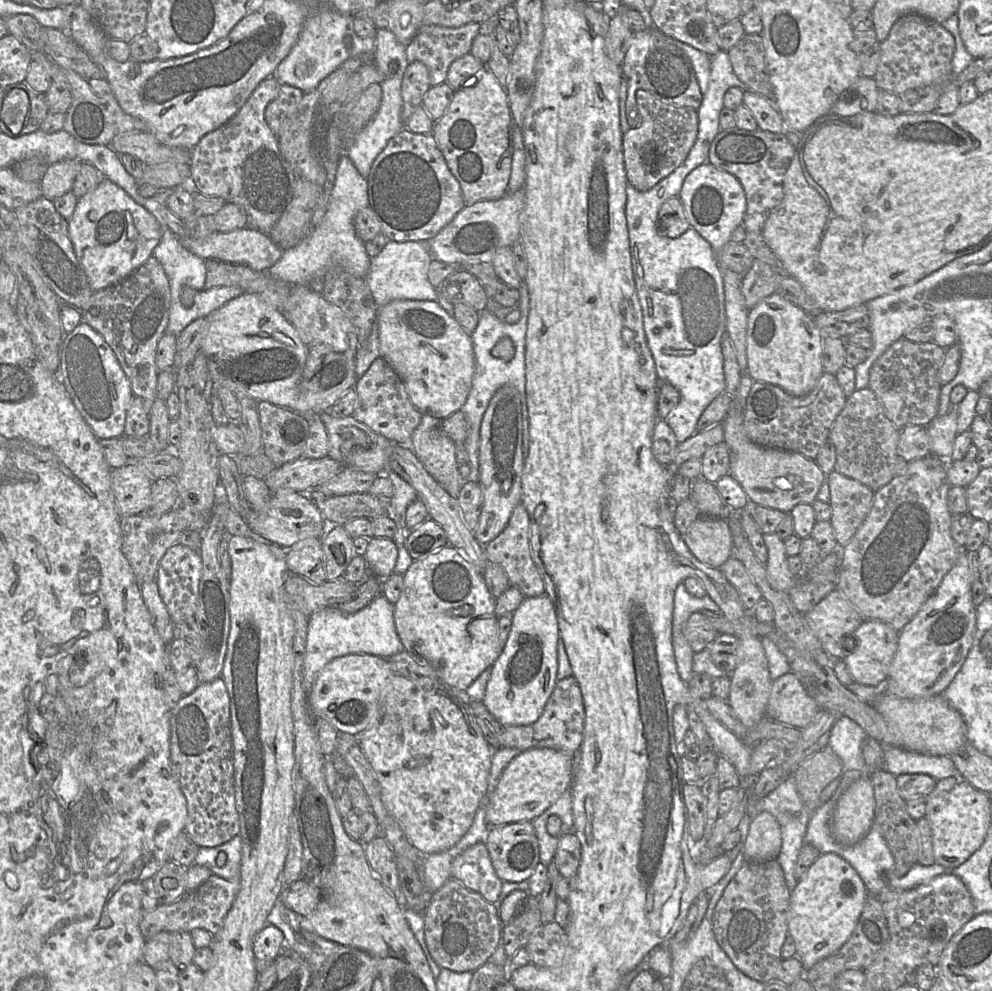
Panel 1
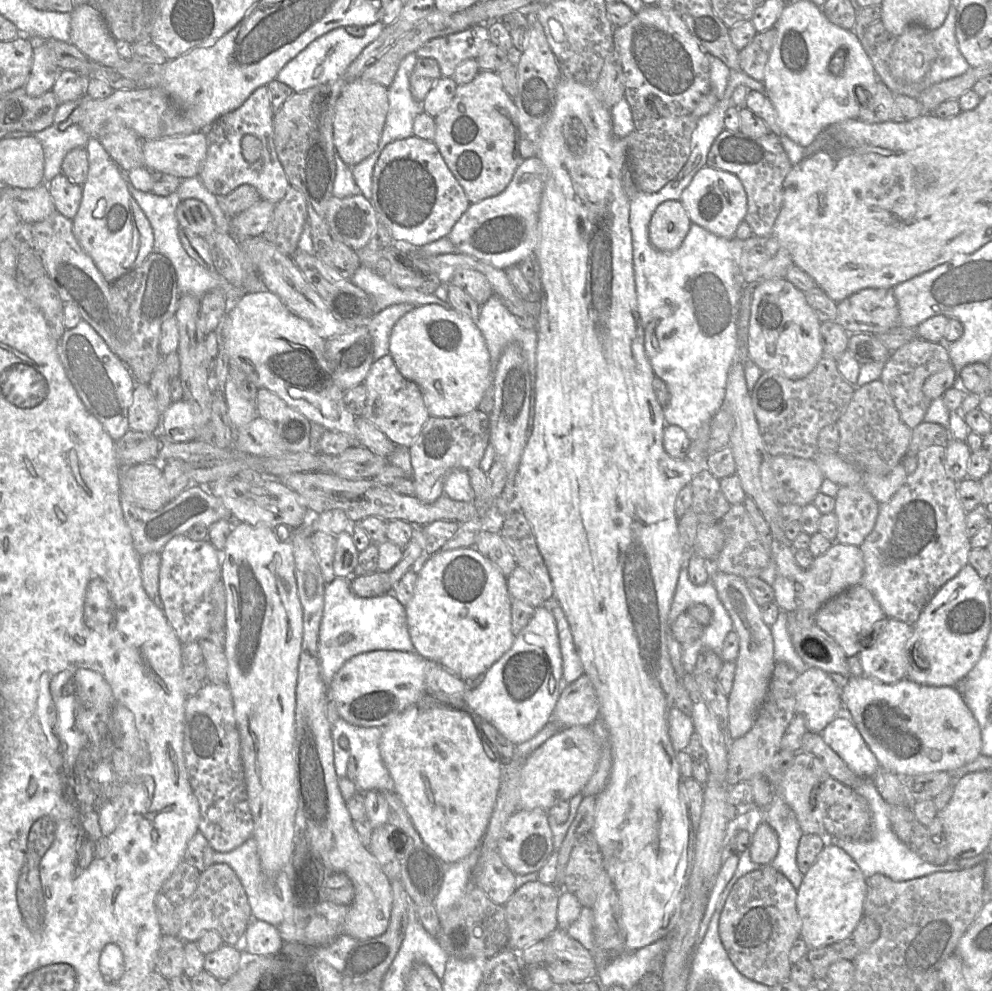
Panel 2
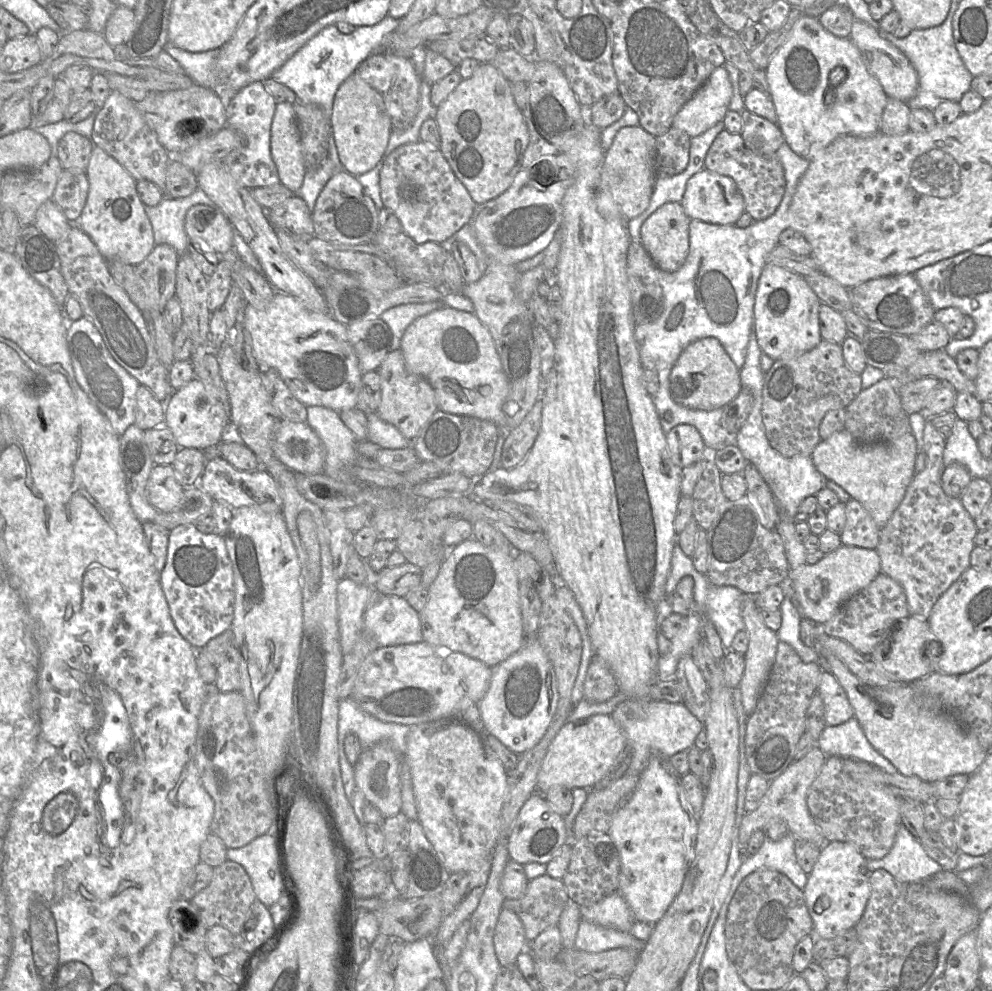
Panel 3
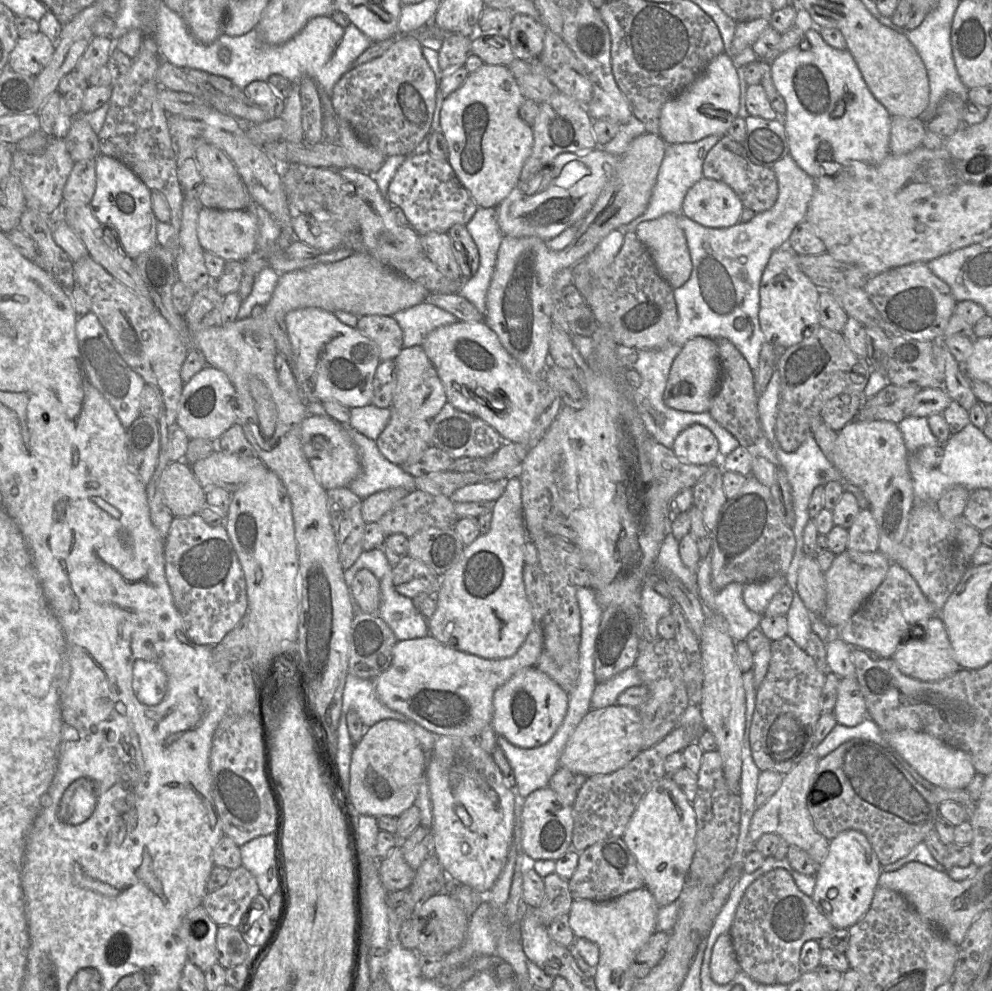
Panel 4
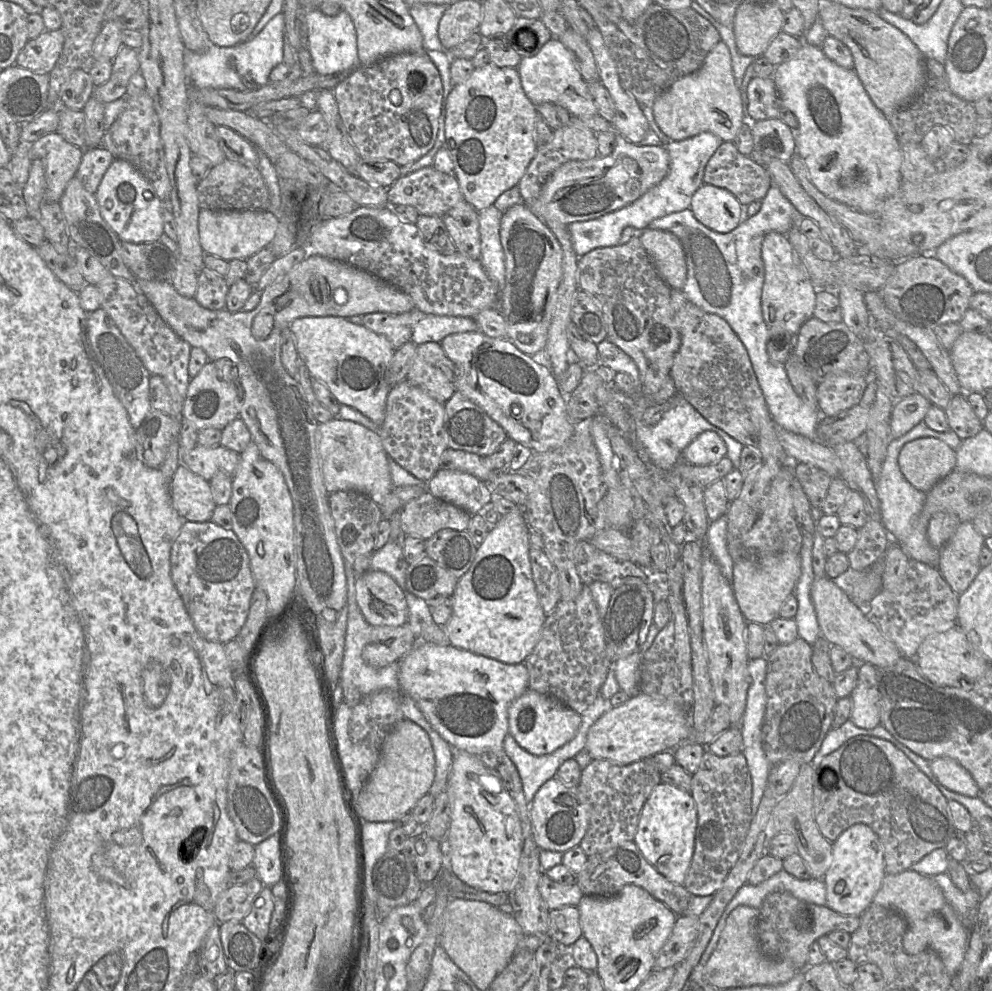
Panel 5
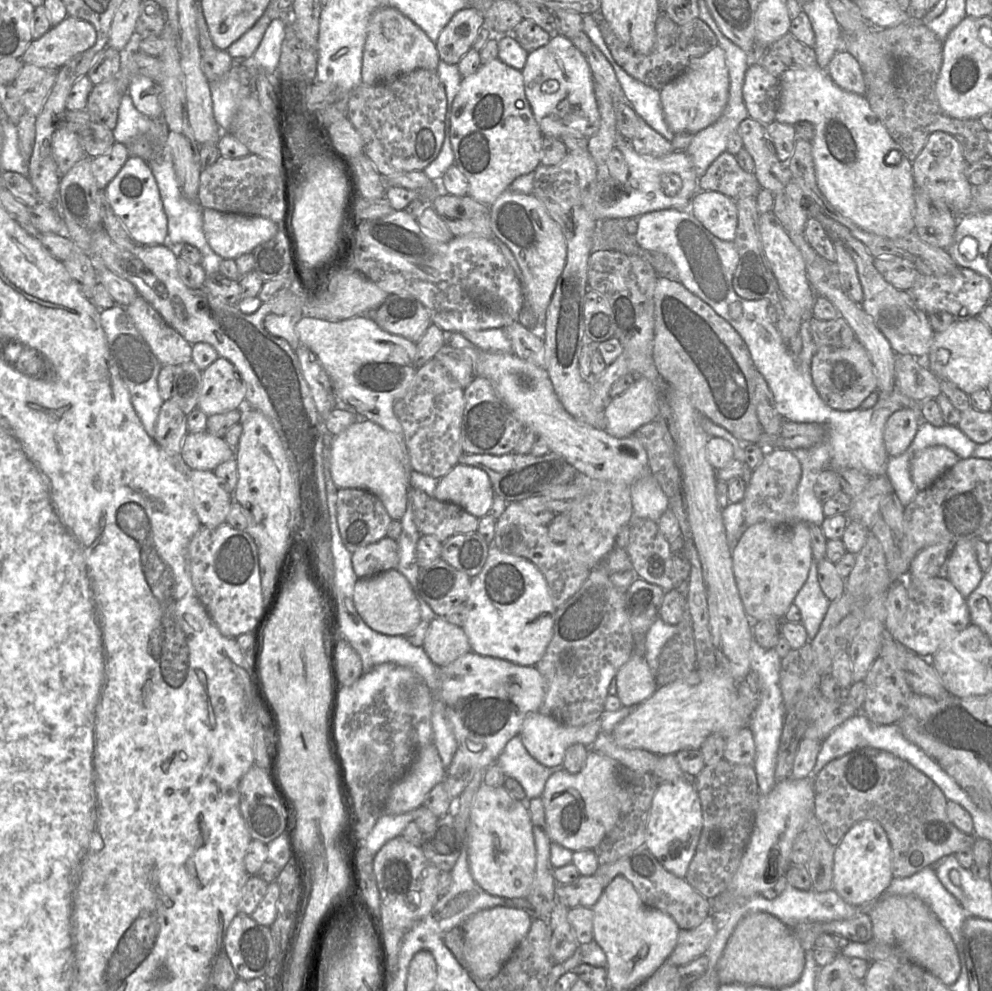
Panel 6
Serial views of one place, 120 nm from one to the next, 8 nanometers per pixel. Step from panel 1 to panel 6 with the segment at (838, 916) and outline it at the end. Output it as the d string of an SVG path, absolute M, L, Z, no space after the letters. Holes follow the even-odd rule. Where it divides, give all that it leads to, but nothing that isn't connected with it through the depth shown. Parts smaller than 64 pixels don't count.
M873 819L859 820L835 846L833 889L851 905L869 905L884 895L890 885L893 879L891 865L892 849L884 828Z

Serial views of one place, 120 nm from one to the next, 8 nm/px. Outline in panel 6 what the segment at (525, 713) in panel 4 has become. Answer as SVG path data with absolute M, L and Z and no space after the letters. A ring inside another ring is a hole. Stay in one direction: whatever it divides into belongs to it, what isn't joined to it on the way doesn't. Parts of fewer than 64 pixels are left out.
M535 711L526 716L518 735L529 754L539 763L547 767L563 767L564 757L569 746L580 743L592 747L600 732L599 719L582 726L569 726L540 711Z

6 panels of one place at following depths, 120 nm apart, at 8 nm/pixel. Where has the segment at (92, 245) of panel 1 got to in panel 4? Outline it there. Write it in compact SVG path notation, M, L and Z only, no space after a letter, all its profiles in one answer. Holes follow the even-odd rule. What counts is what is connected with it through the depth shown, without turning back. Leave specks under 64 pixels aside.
M99 153L95 157L96 186L89 203L94 217L113 231L126 255L135 259L157 244L156 219L151 205L151 189L124 163Z

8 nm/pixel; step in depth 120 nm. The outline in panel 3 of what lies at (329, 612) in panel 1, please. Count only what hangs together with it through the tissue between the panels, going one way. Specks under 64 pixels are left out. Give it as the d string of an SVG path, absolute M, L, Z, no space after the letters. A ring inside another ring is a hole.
M362 559L362 563L366 570L365 583L357 584L349 578L337 583L337 616L343 655L352 650L361 632L370 632L382 647L423 641L419 612L404 597L379 593L374 587L377 572L370 568L368 559Z

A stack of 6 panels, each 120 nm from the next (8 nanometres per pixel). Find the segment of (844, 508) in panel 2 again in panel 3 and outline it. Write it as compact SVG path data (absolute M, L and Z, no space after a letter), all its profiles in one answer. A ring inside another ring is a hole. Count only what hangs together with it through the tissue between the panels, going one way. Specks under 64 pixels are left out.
M855 499L845 503L846 523L840 533L842 545L876 549L879 528L871 515Z

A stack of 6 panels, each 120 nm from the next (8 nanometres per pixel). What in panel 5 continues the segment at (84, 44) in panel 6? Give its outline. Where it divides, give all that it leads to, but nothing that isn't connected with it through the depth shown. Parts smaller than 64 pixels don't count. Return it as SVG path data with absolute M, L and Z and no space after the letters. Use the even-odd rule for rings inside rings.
M61 29L45 30L38 37L27 41L19 52L15 65L35 73L48 74L60 57L64 41Z

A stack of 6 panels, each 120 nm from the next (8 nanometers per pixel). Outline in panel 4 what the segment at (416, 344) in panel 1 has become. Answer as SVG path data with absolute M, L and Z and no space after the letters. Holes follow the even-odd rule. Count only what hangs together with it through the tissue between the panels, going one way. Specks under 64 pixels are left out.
M458 321L433 330L421 347L444 386L448 403L486 422L503 437L505 443L528 442L535 420L545 407L546 394L550 388L544 375L539 377L530 375L508 354L490 327L484 322Z

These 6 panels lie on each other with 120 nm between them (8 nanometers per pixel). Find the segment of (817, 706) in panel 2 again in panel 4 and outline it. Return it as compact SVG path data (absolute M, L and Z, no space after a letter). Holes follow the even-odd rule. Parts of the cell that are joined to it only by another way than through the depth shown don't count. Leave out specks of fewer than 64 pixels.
M840 677L833 714L838 724L848 727L858 725L867 717L866 702L855 677Z

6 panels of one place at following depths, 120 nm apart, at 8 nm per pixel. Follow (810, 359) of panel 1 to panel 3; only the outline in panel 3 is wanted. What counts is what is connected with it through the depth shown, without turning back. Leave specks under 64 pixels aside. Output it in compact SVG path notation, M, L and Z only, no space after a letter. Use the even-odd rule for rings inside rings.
M768 263L759 277L754 303L754 332L762 353L773 360L791 359L816 347L822 340L820 300L805 277Z

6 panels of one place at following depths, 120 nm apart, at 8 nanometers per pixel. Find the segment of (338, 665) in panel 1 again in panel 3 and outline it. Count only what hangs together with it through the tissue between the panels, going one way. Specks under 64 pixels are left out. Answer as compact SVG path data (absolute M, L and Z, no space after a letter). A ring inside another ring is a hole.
M425 641L413 644L378 647L365 658L360 666L350 699L352 699L363 711L379 720L414 726L442 719L445 715L452 712L457 714L460 710L464 710L467 706L472 704L472 702L479 703L487 692L491 677L492 667L487 666L482 661L469 657L463 653L452 651L447 647L432 646Z

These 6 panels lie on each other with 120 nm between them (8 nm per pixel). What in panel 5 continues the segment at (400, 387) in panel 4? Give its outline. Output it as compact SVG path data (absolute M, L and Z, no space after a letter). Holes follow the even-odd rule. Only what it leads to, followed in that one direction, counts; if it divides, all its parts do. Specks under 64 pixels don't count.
M440 343L418 345L406 381L445 404L456 392L458 369L446 356Z

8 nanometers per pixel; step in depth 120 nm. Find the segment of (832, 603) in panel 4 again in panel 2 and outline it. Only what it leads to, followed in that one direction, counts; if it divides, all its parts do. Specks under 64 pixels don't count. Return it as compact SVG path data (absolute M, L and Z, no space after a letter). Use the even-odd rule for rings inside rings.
M773 538L771 548L772 561L776 565L776 579L772 584L774 602L781 610L795 612L807 610L817 611L830 599L846 589L859 585L864 571L863 554L860 547L834 542L821 556L814 558L807 568L801 568L794 557L791 542L776 542Z

